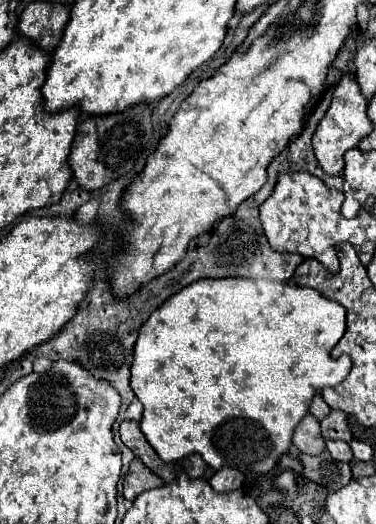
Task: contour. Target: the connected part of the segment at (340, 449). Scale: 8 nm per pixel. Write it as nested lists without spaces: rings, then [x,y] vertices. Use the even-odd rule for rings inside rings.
[[[327,440],[327,450],[329,454],[335,458],[335,460],[341,460],[341,462],[349,462],[353,458],[353,452],[349,448],[347,442],[339,442],[339,440]]]

